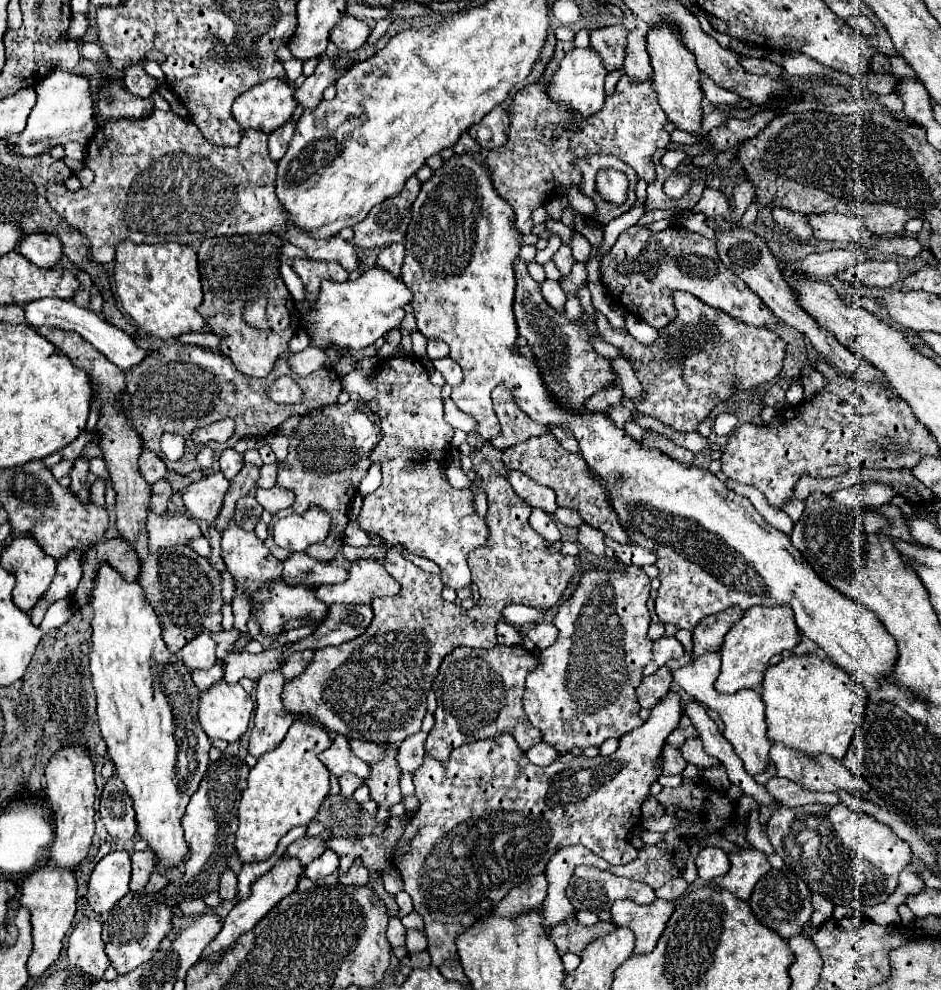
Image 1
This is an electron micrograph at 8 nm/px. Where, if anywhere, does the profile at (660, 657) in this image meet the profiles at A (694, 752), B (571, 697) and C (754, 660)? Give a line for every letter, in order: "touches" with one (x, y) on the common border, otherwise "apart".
A: apart
B: touches (649, 660)
C: apart

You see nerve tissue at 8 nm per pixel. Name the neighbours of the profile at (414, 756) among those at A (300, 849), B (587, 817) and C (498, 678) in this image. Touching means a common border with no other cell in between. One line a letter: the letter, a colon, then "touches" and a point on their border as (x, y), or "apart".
A: apart
B: touches (420, 763)
C: touches (425, 742)

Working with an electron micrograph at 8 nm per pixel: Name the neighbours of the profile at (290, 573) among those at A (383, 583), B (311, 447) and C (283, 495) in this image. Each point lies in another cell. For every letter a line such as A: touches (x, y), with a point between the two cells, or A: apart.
A: touches (335, 583)
B: touches (316, 558)
C: apart

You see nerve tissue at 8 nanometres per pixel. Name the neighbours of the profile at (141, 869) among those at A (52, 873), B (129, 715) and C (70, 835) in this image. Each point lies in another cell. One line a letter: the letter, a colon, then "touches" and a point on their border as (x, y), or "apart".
A: apart
B: touches (153, 854)
C: apart

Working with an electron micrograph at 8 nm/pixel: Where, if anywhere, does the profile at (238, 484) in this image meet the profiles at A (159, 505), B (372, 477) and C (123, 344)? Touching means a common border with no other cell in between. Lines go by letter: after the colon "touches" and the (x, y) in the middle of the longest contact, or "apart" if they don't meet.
A: apart
B: apart
C: apart

